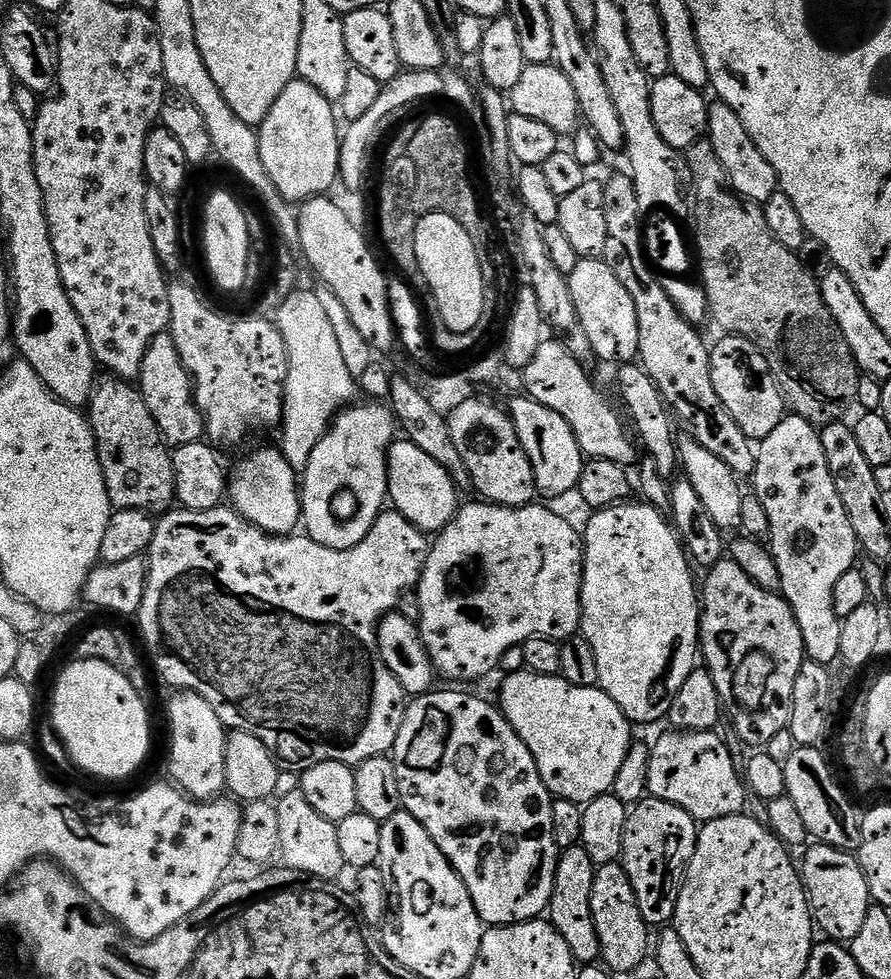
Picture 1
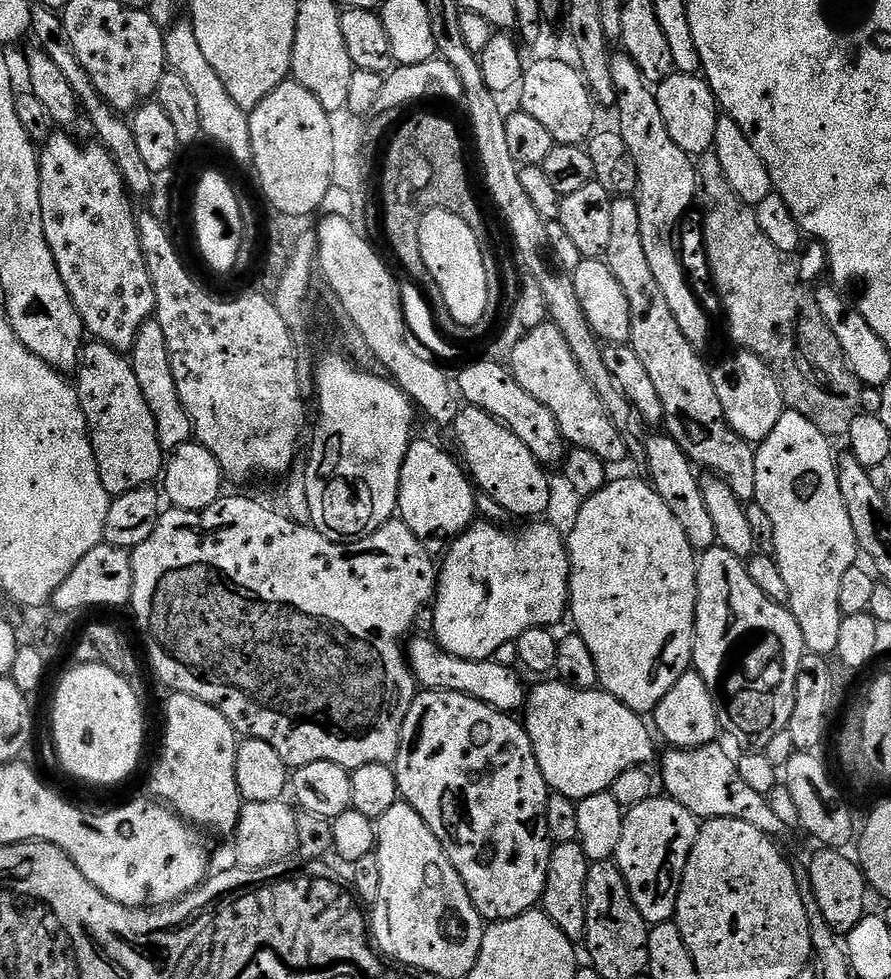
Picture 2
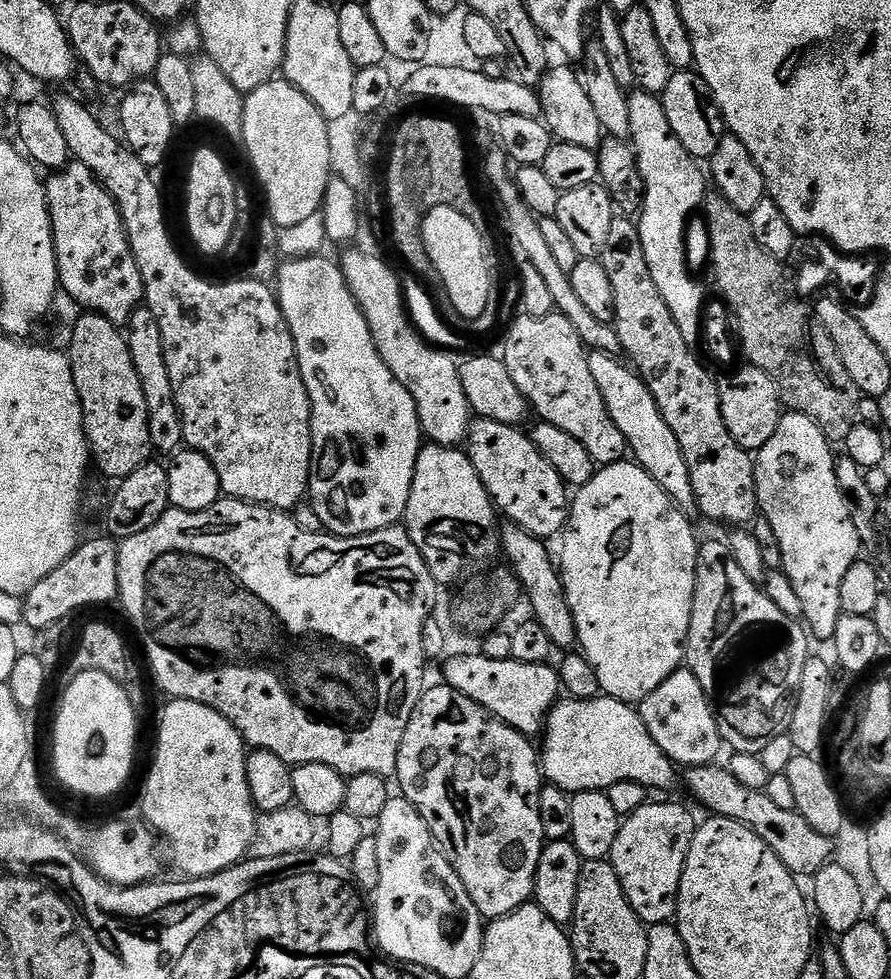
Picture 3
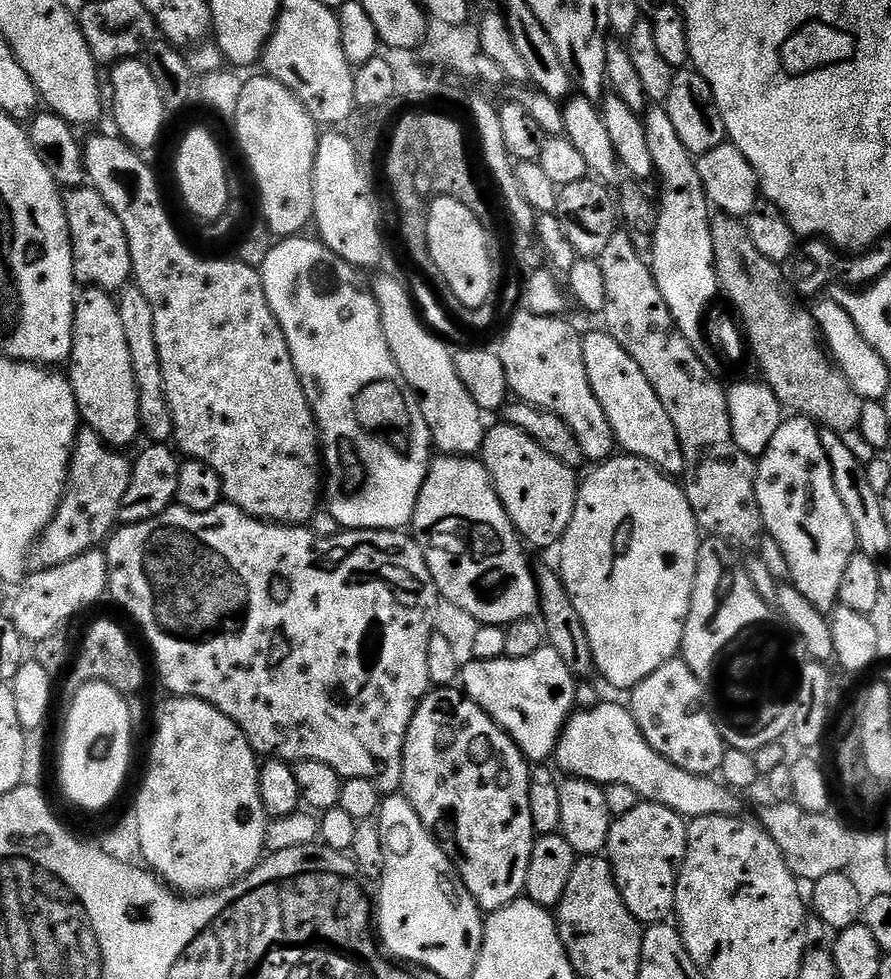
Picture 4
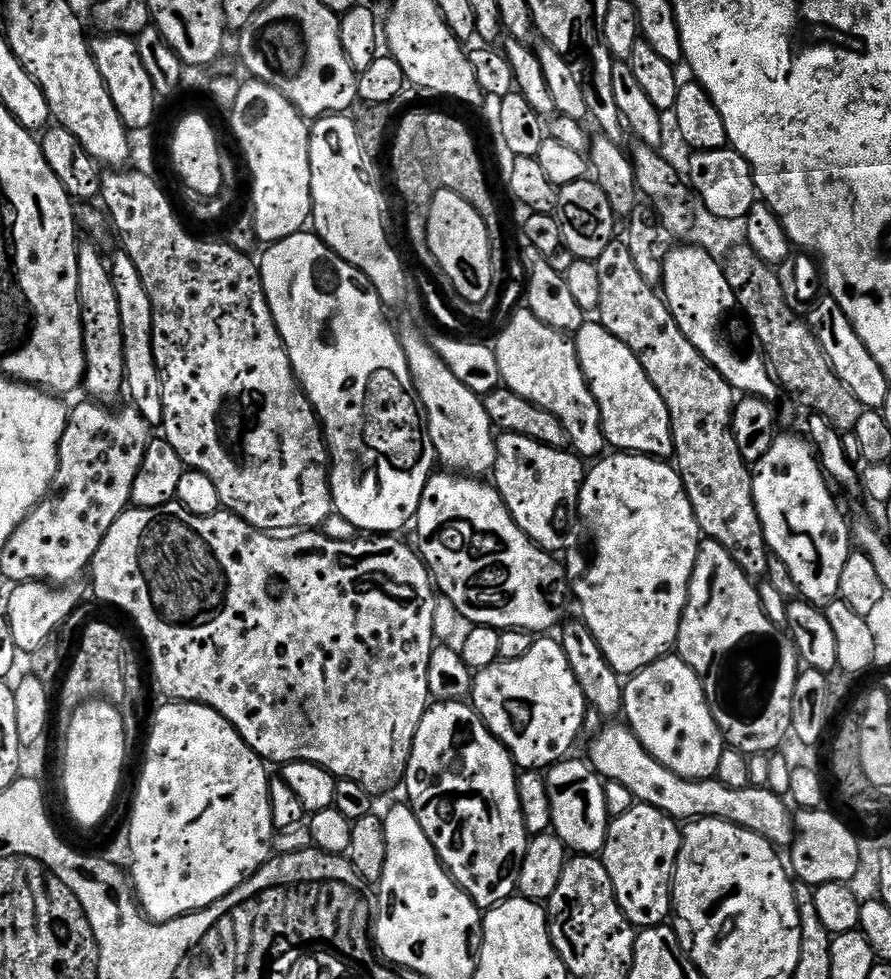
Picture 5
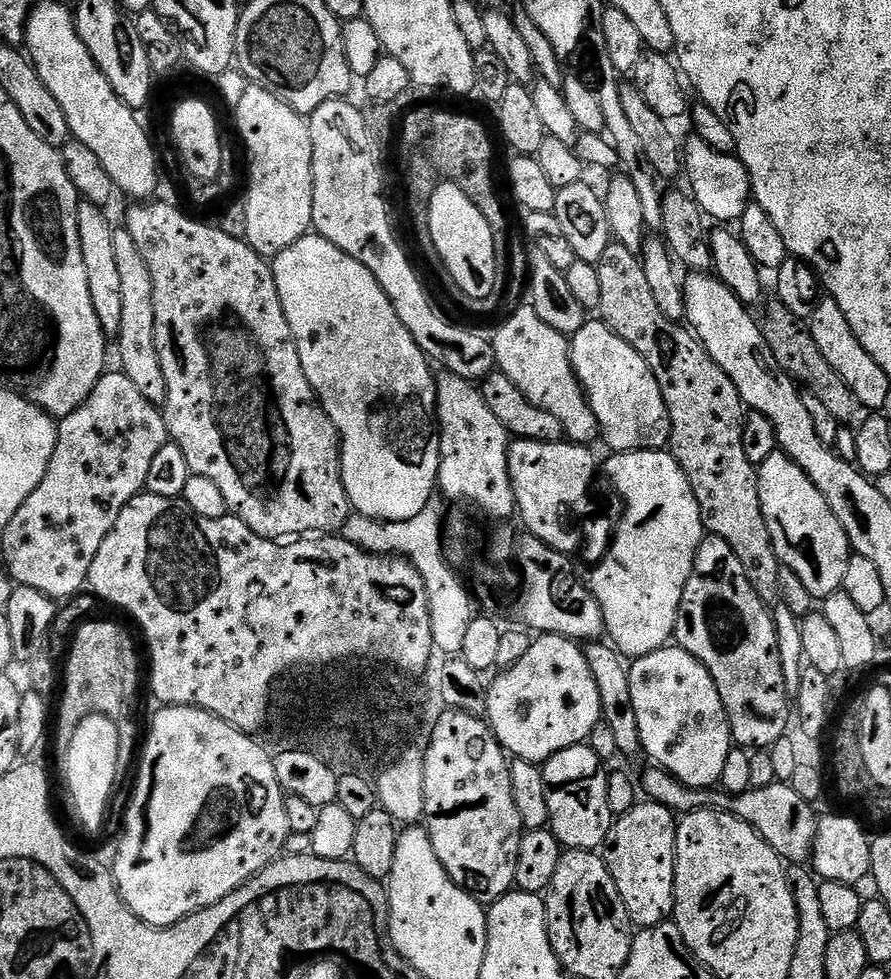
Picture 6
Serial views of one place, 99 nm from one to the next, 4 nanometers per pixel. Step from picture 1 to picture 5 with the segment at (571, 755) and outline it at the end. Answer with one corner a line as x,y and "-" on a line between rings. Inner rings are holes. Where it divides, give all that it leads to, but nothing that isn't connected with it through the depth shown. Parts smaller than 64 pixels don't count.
618,722
609,723
612,724
609,728
602,729
593,738
590,763
605,781
626,786
626,790
630,790
633,801
654,806
677,822
725,820
731,824
742,826
762,838
766,838
773,846
780,850
787,849
792,844
793,836
796,835
795,822
793,820
794,812
786,803
785,797
774,794
768,787
754,788
749,786
746,788
731,788
730,786
726,786
718,778
710,780
687,780
686,778
682,778
678,774
674,774
666,766
658,763
642,746
642,742
638,742
638,738
632,732
631,728
625,726
623,723
620,723
621,725
614,723

